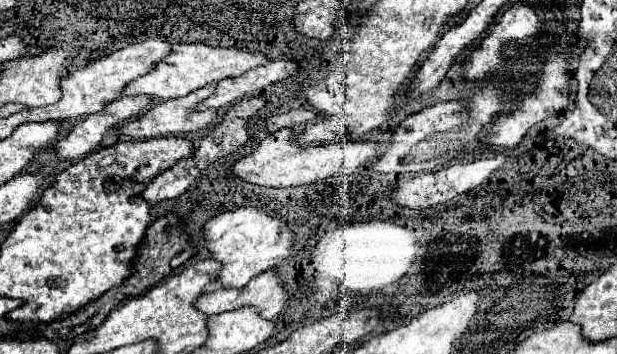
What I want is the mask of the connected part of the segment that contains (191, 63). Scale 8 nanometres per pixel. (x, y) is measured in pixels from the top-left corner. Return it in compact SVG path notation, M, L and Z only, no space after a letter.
M177 43L171 47L171 53L165 55L149 73L133 79L123 89L123 95L149 95L153 99L173 99L185 97L187 93L201 89L209 83L217 83L227 77L239 77L245 71L267 63L269 59L263 53L249 53L245 49L221 49L221 47L207 47L203 43Z

